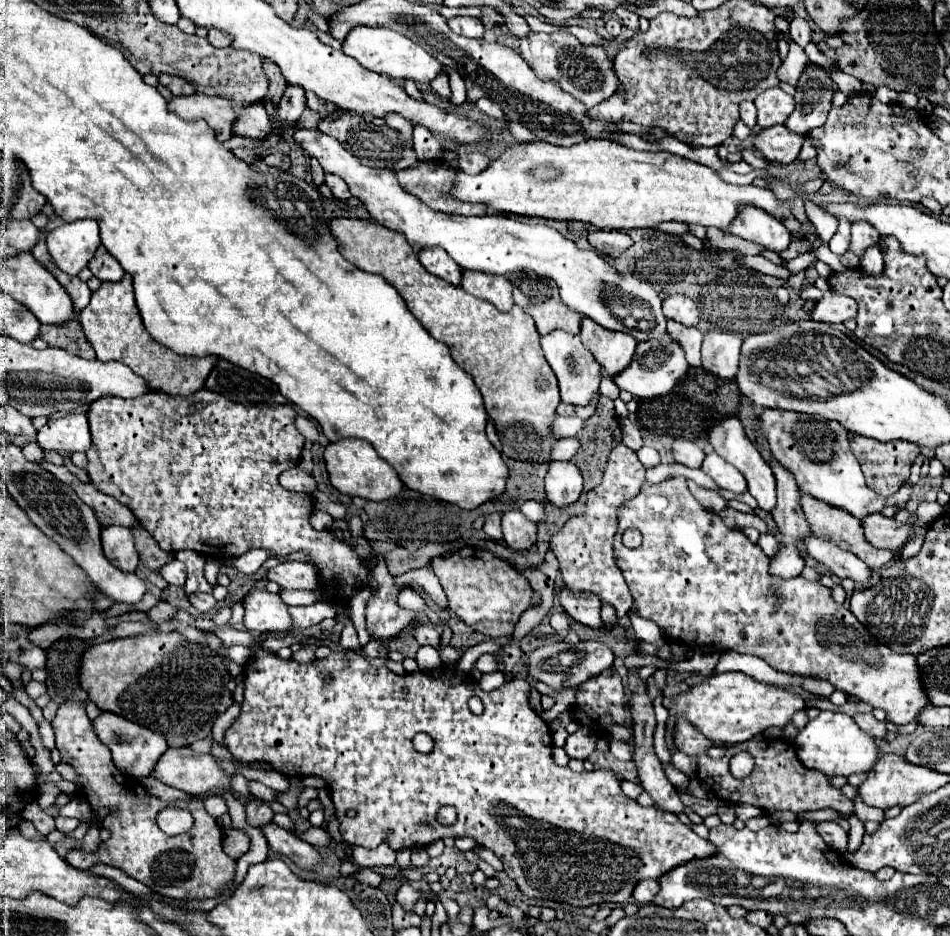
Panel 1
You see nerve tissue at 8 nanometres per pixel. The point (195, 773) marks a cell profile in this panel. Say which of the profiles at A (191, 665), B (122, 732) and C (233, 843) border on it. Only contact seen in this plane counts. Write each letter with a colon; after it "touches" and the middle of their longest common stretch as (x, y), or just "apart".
A: touches (178, 747)
B: touches (159, 760)
C: apart

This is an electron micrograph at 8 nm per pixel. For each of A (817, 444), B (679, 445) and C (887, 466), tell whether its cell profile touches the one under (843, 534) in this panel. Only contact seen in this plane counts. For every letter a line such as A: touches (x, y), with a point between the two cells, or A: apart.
A: touches (833, 506)
B: apart
C: apart

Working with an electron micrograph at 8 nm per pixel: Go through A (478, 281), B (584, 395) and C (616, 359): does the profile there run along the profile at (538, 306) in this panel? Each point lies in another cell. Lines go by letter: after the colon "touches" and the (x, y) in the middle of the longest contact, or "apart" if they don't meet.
A: touches (512, 289)
B: touches (560, 329)
C: touches (580, 325)

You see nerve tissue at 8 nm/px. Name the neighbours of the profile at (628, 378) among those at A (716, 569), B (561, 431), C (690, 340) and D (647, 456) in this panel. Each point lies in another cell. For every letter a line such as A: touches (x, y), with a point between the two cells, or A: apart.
A: apart
B: apart
C: touches (681, 347)
D: apart

